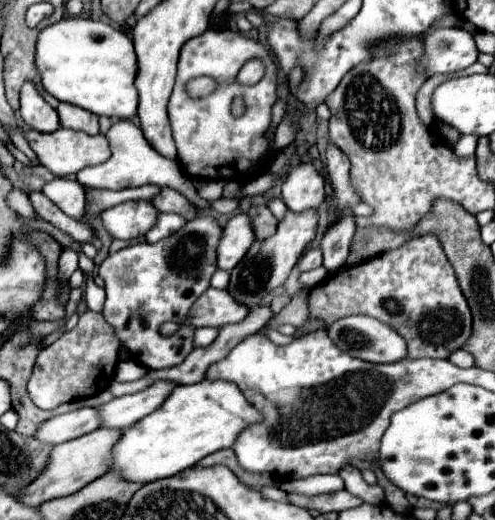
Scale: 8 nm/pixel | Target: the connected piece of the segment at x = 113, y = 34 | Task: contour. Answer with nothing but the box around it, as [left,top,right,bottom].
[35,17,137,119]

